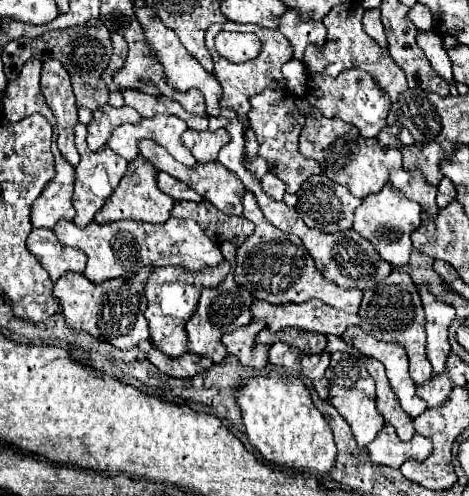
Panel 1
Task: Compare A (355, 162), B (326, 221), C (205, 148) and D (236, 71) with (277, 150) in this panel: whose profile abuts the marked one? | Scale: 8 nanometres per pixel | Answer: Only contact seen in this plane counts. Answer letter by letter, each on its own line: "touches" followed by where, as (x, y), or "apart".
A: touches (299, 135)
B: touches (305, 180)
C: apart
D: touches (261, 92)

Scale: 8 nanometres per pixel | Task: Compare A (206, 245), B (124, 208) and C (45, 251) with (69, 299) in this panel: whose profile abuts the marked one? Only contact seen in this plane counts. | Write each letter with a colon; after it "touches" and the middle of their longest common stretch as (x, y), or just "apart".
A: touches (115, 277)
B: apart
C: touches (68, 272)

